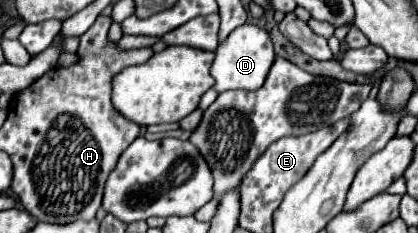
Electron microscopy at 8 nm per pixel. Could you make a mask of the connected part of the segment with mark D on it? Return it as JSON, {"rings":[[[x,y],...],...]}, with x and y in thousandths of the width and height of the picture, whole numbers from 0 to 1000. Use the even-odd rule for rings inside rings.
{"rings":[[[577,107],[567,116],[543,167],[538,185],[529,185],[514,219],[514,262],[505,279],[505,322],[514,339],[510,382],[533,399],[548,382],[591,382],[591,391],[610,391],[634,356],[634,330],[648,296],[658,262],[658,219],[653,219],[653,185],[644,167],[644,142],[615,107]]]}

